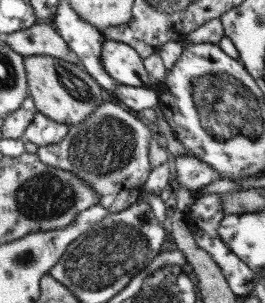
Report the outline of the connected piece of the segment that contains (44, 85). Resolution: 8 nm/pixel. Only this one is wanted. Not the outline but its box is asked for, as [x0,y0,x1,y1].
[22,56,107,127]

